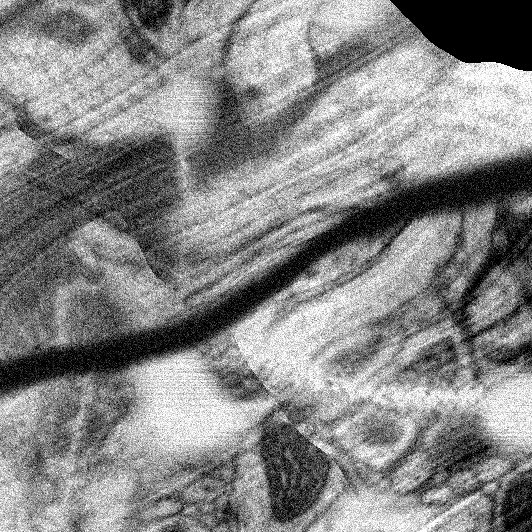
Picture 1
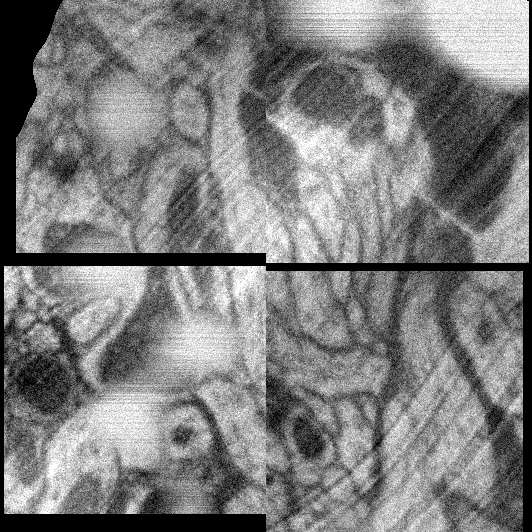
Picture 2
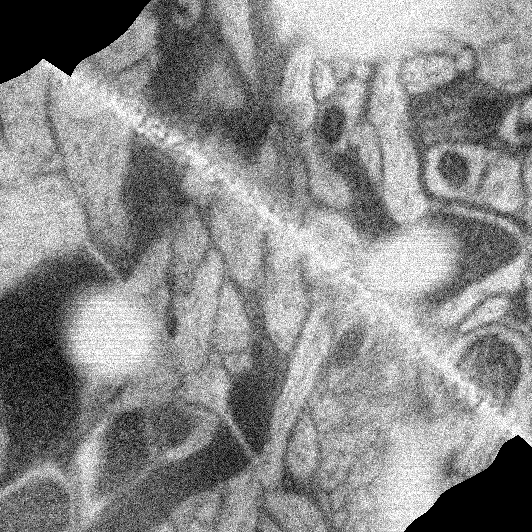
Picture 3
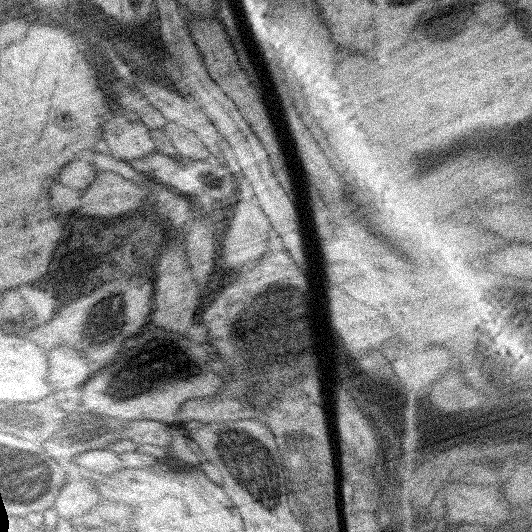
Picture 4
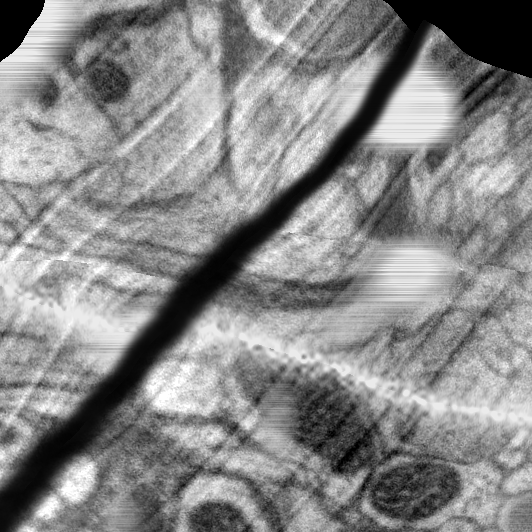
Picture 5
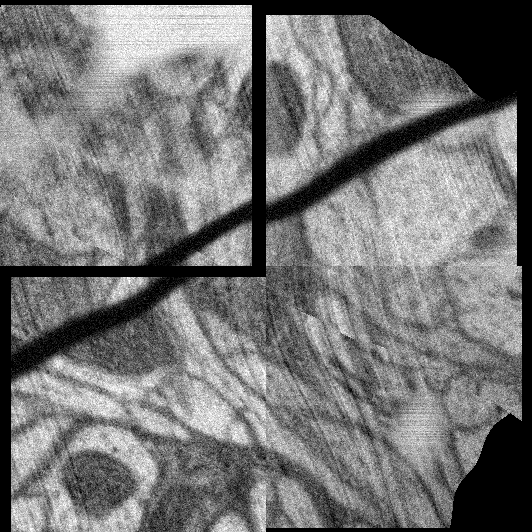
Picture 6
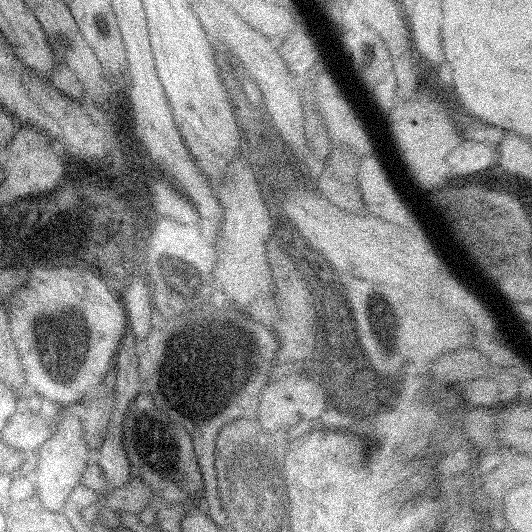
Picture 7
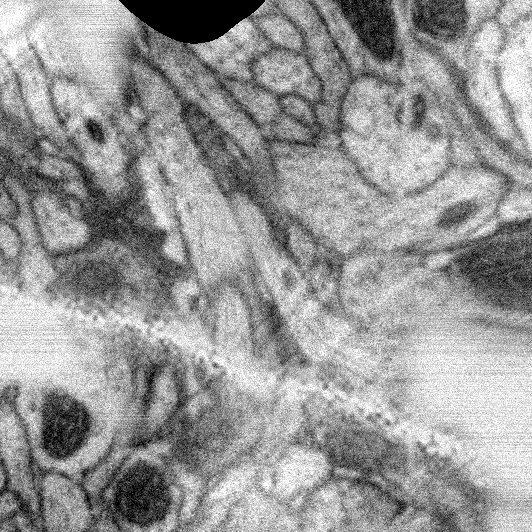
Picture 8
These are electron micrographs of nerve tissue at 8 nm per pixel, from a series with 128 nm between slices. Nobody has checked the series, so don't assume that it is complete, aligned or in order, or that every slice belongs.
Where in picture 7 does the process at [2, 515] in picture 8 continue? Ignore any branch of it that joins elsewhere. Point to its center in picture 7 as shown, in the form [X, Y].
[27, 433]

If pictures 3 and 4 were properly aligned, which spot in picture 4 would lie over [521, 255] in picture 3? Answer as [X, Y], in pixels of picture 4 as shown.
[118, 402]

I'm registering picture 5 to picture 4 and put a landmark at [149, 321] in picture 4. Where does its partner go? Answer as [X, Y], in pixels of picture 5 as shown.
[235, 484]

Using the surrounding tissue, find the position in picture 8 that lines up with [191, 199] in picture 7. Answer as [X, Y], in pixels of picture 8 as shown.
[191, 269]

